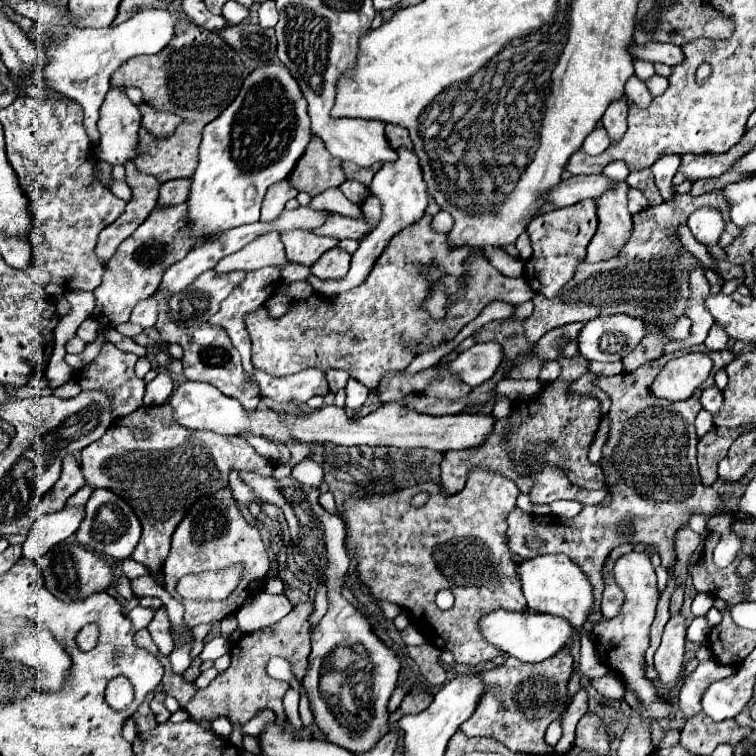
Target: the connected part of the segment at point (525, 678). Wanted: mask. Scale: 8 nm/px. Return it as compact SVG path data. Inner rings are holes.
M566 648L538 664L524 664L516 658L506 658L504 664L480 672L486 684L474 714L462 724L466 736L490 736L502 742L512 752L548 754L554 748L544 742L544 732L550 722L562 714L568 698L568 680L573 672L573 658Z

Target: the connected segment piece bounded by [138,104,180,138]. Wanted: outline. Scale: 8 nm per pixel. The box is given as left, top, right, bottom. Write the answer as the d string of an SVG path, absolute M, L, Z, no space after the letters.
M140 104L138 108L140 108L140 114L142 114L142 126L158 138L170 136L170 132L180 122L180 118L172 112L156 112L148 104Z

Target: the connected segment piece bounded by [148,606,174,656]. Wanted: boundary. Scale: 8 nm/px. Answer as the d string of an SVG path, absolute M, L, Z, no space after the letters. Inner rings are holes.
M162 606L162 610L156 612L154 620L148 624L148 632L150 632L154 644L158 646L160 654L162 654L162 656L170 656L172 650L174 650L174 640L172 640L172 636L170 636L170 620L168 620L168 616L166 616L164 606Z

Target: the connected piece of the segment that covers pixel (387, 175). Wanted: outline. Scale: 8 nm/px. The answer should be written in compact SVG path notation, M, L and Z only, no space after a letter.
M406 148L398 150L398 160L394 164L384 164L376 174L374 180L370 182L370 194L376 196L382 204L382 218L378 222L378 226L364 238L360 240L360 248L352 254L352 262L350 262L350 270L344 278L338 280L320 280L316 276L308 276L306 282L314 288L316 294L324 294L324 296L336 296L342 294L358 284L362 284L368 278L368 272L372 270L376 258L380 256L380 252L384 252L384 248L390 244L392 236L396 236L396 232L404 230L408 224L414 224L416 220L420 220L424 216L424 210L428 206L428 194L426 194L426 184L422 178L422 170L418 164L418 156Z

